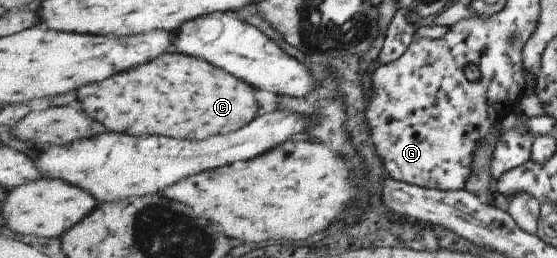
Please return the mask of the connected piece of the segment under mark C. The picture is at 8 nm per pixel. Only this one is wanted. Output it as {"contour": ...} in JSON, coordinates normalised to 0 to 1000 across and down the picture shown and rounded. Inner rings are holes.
{"contour":[[[293,209],[285,225],[278,225],[275,240],[264,240],[257,256],[246,256],[242,271],[228,271],[228,279],[214,279],[185,318],[171,318],[171,326],[156,326],[149,341],[136,349],[140,384],[145,399],[145,426],[163,453],[169,469],[180,473],[189,488],[194,508],[206,508],[212,516],[242,519],[242,527],[275,527],[275,519],[289,519],[289,527],[314,527],[314,535],[375,535],[375,527],[386,527],[386,519],[408,519],[408,512],[422,512],[425,496],[436,496],[451,481],[454,465],[467,446],[467,395],[460,364],[454,364],[454,329],[449,322],[440,326],[431,302],[422,302],[418,287],[408,287],[399,264],[382,256],[372,233],[361,225],[346,225],[346,217],[332,217],[332,209]]]}

